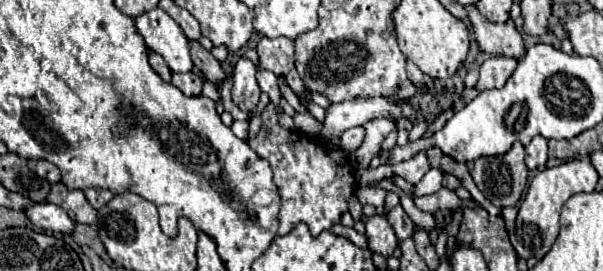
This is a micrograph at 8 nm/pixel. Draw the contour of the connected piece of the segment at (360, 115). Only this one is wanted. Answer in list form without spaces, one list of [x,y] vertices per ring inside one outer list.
[[[377,96],[377,98],[353,98],[339,104],[331,104],[325,110],[323,120],[323,136],[325,140],[339,138],[345,130],[353,126],[361,126],[371,118],[417,118],[419,110],[411,106],[411,102],[399,102],[391,104],[389,98]]]

